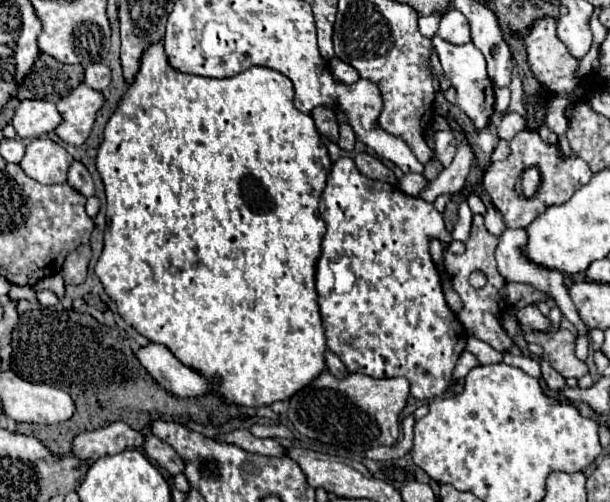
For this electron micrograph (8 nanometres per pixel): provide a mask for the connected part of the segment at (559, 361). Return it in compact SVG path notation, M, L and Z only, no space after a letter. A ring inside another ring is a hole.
M556 330L556 332L533 331L524 334L527 343L536 343L544 348L544 358L562 374L564 378L582 378L588 374L584 362L574 356L574 342L576 336L570 330Z

